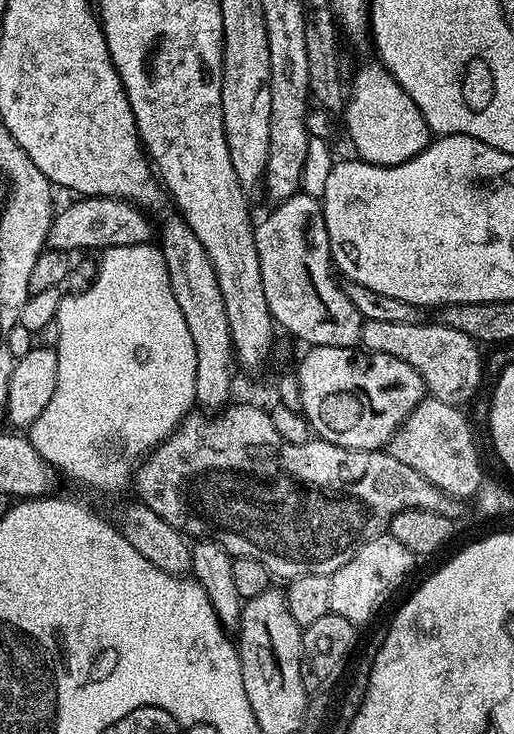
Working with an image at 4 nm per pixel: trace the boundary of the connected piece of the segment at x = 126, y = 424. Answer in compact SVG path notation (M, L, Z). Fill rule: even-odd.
M139 244L138 246L118 246L117 248L103 249L100 265L96 268L96 277L92 280L92 285L85 292L76 292L73 296L65 295L58 306L58 314L54 321L54 332L60 337L54 341L56 349L56 357L58 358L58 386L54 386L54 395L51 396L50 402L46 406L46 410L42 410L42 414L38 414L38 418L34 418L34 422L26 430L26 435L30 443L34 446L34 450L38 450L38 454L42 454L42 458L48 464L52 465L57 473L60 472L64 476L69 476L72 480L77 480L80 484L89 484L92 488L124 488L129 487L130 481L134 476L134 469L137 467L138 461L149 455L152 449L159 446L162 441L167 440L177 428L180 427L184 417L193 411L196 404L196 391L194 390L194 378L196 377L196 355L194 354L194 342L190 339L190 330L186 330L186 318L182 318L182 310L178 310L178 302L174 302L174 290L170 290L170 274L166 270L166 262L161 254L159 247L152 244Z

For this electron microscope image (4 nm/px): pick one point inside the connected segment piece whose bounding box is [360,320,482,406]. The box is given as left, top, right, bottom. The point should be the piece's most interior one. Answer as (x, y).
(449, 362)

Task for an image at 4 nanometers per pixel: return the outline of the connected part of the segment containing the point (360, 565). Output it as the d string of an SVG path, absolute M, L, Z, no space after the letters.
M390 535L375 536L366 542L346 566L342 566L330 577L329 613L341 615L354 625L363 626L388 600L388 595L403 582L412 568L414 557L402 542Z

